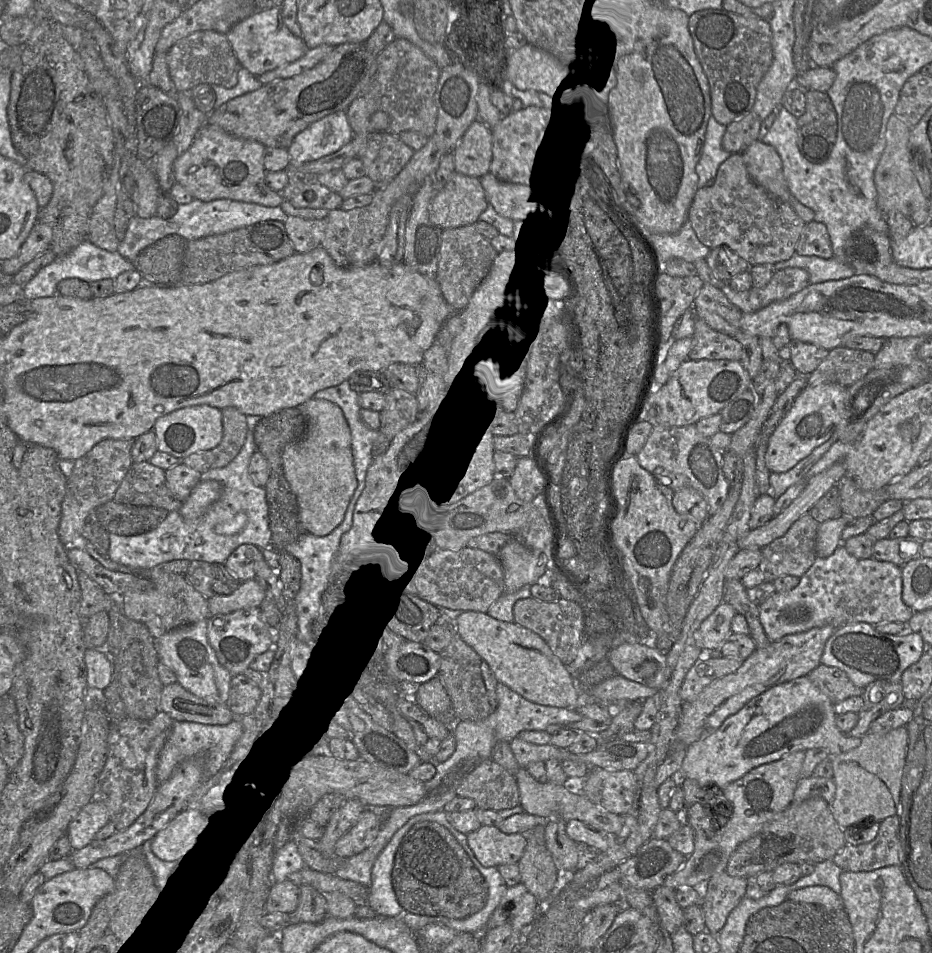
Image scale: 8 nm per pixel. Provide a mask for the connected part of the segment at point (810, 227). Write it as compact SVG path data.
M814 220L806 223L796 244L795 253L824 259L832 258L833 250L826 225Z

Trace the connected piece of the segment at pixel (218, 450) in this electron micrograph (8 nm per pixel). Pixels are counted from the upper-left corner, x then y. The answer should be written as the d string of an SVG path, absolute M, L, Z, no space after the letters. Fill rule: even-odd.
M225 407L221 413L223 427L221 442L211 450L191 454L180 461L201 474L228 465L245 443L248 429L246 416L234 407Z

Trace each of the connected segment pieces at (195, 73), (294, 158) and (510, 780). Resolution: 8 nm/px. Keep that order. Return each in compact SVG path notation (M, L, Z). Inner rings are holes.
M211 30L197 31L178 41L167 52L167 63L175 92L189 93L199 84L233 88L238 82L238 71L241 67L227 35Z
M337 111L311 123L287 148L289 165L300 166L330 155L352 141L354 133L346 111Z
M492 759L479 763L461 781L457 797L474 800L481 810L502 811L520 805L515 776Z

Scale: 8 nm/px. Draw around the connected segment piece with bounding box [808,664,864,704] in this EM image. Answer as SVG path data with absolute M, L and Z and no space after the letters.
M820 664L808 677L833 704L863 694L864 689L854 685L847 674L836 667Z

